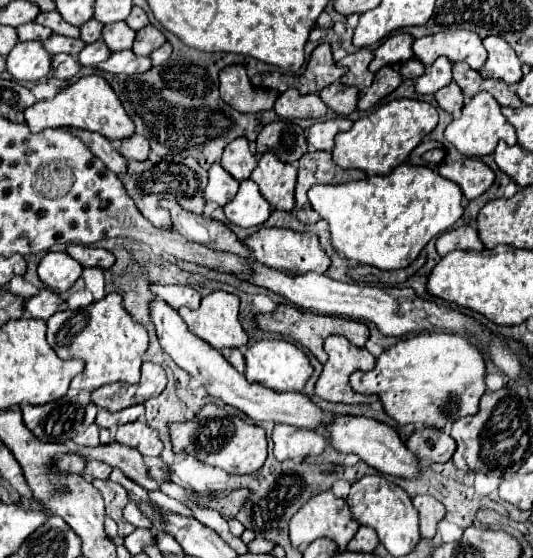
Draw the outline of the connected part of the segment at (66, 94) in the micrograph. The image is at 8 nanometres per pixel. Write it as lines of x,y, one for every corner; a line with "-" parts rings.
82,76
74,84
62,88
52,100
38,100
34,106
28,106
24,110
24,118
32,132
40,132
44,128
76,126
98,132
110,140
124,140
134,132
134,122
128,118
112,86
102,76

